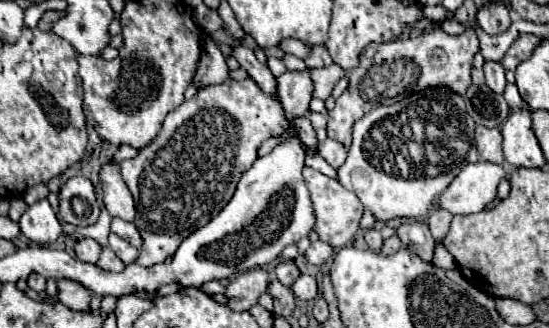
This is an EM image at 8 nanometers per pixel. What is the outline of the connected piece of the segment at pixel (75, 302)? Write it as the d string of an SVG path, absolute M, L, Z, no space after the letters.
M57 279L57 297L63 305L67 305L69 309L75 309L75 311L87 311L89 309L89 301L91 301L91 295L89 291L73 281L73 279Z

